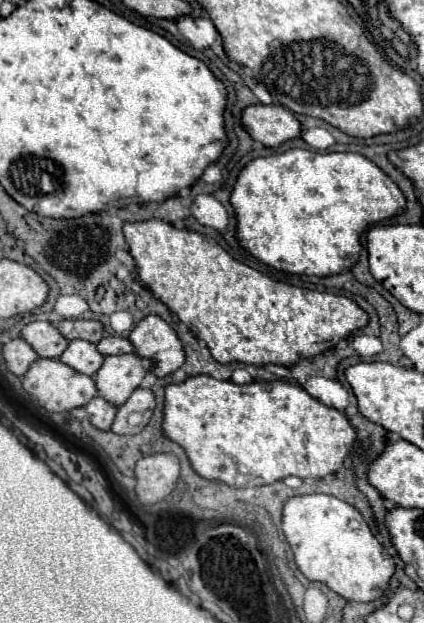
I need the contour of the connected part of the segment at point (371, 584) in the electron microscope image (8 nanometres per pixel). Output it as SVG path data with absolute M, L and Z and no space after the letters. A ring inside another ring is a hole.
M323 493L291 497L283 505L281 529L293 551L295 565L309 581L327 585L343 599L363 603L375 601L387 591L395 563L383 555L383 547L369 531L365 519L349 503Z

